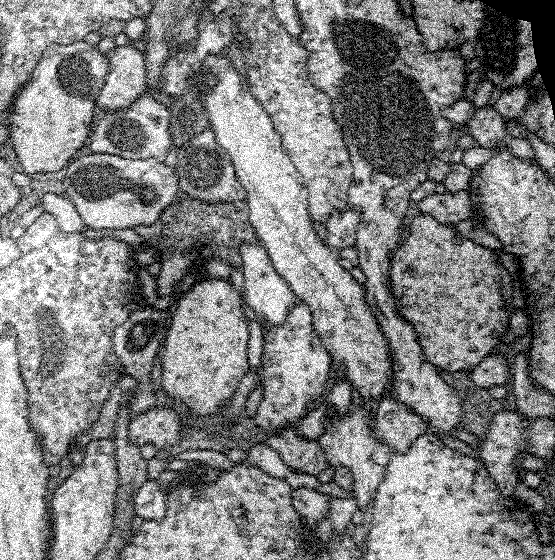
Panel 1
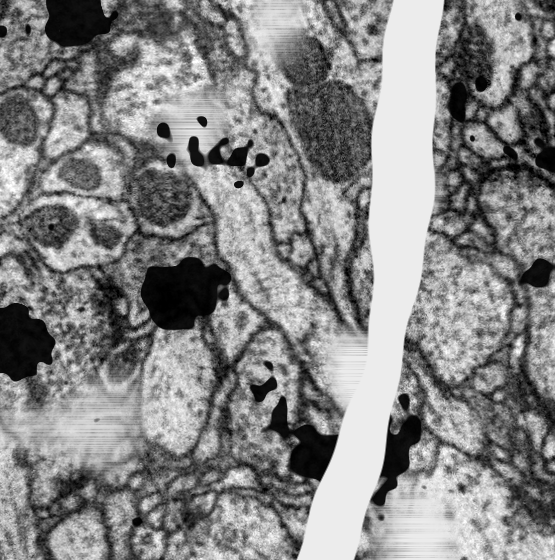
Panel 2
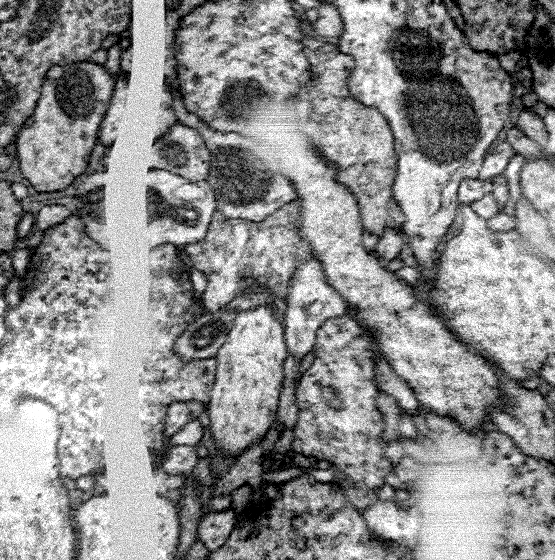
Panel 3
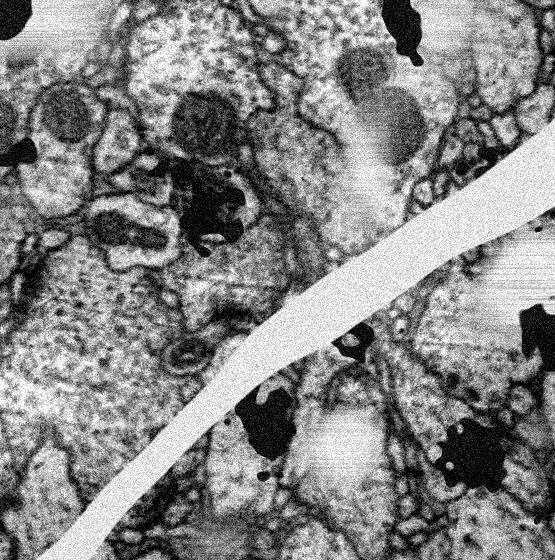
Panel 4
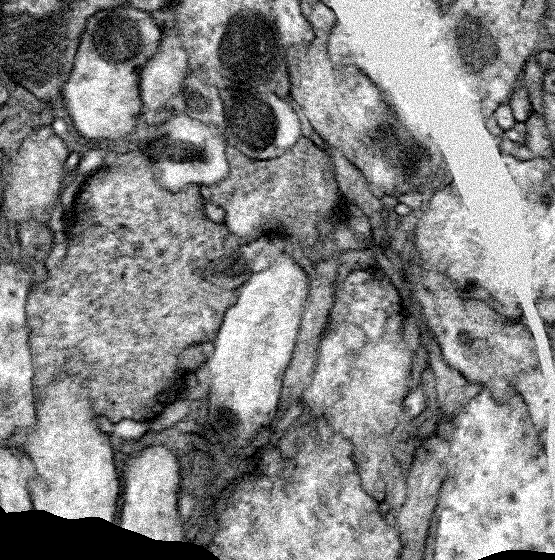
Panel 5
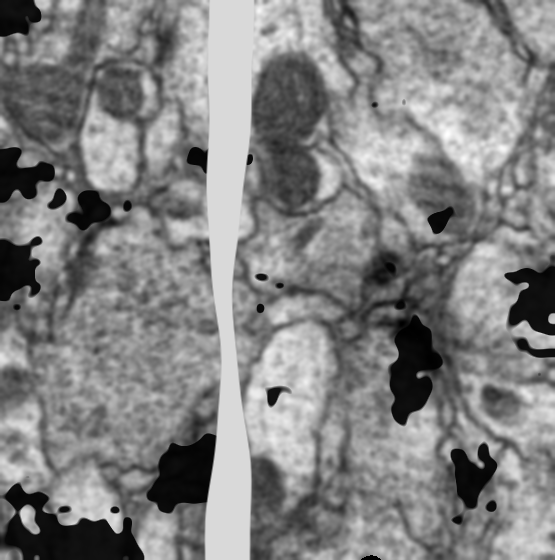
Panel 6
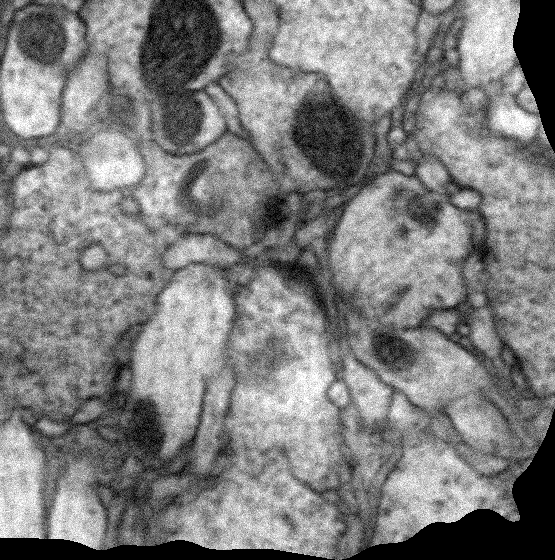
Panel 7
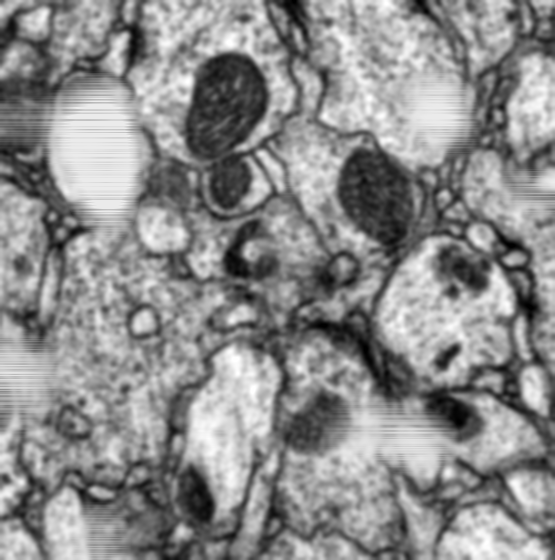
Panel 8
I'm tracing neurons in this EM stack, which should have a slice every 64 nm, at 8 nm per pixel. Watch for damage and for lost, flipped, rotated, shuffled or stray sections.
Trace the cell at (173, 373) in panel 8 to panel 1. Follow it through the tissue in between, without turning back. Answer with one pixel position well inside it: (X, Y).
(66, 295)

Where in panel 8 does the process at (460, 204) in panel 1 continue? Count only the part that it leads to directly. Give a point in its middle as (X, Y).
(457, 213)

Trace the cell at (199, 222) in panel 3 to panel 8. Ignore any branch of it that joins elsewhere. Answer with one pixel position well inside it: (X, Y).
(160, 229)

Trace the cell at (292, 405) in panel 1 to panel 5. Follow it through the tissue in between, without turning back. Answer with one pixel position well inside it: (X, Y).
(361, 393)

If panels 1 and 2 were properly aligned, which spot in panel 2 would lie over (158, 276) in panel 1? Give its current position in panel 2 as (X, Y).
(126, 311)

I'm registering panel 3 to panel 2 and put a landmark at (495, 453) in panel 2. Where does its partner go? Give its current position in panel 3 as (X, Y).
(554, 441)

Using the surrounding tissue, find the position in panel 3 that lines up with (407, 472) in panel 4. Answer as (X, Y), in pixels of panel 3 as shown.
(407, 431)

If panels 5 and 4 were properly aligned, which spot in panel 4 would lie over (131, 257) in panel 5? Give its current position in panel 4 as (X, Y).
(90, 333)

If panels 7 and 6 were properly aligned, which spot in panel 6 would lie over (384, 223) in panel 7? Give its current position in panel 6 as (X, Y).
(498, 278)

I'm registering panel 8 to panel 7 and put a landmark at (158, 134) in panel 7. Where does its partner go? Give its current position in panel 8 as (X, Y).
(205, 197)

